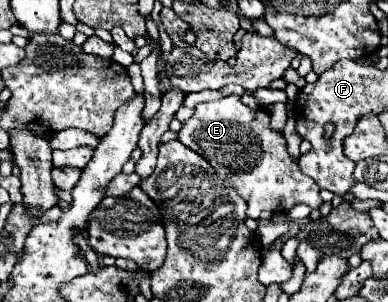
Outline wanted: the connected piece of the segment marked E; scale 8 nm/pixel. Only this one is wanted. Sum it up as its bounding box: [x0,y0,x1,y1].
[179,96,323,218]

